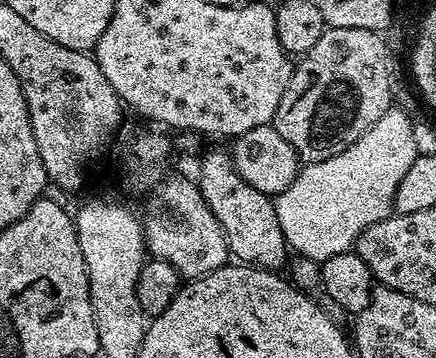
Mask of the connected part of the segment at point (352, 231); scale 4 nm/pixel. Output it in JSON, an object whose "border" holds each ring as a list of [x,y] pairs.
{"border":[[[391,108],[387,112],[383,112],[383,116],[379,116],[379,120],[375,120],[375,124],[371,124],[371,128],[367,132],[363,132],[363,136],[359,136],[359,140],[355,140],[355,144],[351,144],[351,148],[339,152],[339,156],[335,156],[331,160],[323,160],[322,162],[311,162],[302,165],[300,169],[298,169],[295,180],[282,194],[276,195],[273,203],[275,212],[279,216],[279,228],[283,228],[286,247],[288,247],[294,255],[310,258],[311,260],[322,263],[326,262],[331,256],[350,253],[357,245],[357,237],[360,236],[366,228],[379,220],[390,217],[391,211],[393,210],[393,193],[399,188],[403,176],[411,168],[411,164],[417,159],[418,155],[414,137],[412,136],[413,123],[414,119],[410,117],[408,113],[405,113],[401,109]]]}

